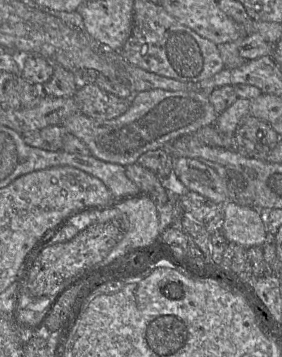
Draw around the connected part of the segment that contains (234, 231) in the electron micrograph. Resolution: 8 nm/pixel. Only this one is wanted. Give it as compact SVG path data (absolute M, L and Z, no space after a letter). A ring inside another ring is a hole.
M229 201L223 207L223 235L244 248L262 246L266 239L265 212Z

